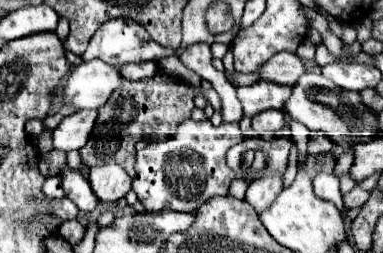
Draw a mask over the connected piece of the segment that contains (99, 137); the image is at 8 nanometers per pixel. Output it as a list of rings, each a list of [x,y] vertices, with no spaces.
[[[160,72],[152,78],[138,80],[138,82],[124,80],[122,86],[108,98],[108,102],[98,108],[98,118],[96,118],[94,130],[90,134],[90,142],[80,150],[82,162],[86,166],[100,166],[100,164],[116,162],[130,176],[136,176],[136,170],[134,170],[136,142],[138,140],[154,142],[154,140],[164,140],[164,138],[174,136],[178,124],[182,120],[190,118],[196,96],[204,96],[215,111],[221,109],[220,97],[212,88],[204,90],[202,86],[182,82],[164,72]]]

